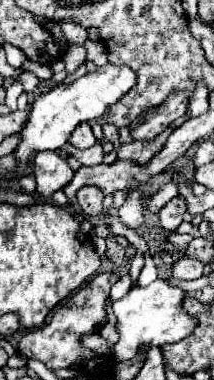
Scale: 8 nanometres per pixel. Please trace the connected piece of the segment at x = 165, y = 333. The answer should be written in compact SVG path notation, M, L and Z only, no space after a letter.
M156 279L148 287L140 285L132 287L128 295L124 295L120 301L114 301L112 311L118 317L118 333L120 333L120 341L116 343L116 353L120 355L120 361L132 359L140 343L162 347L186 339L198 327L198 321L184 311L182 305L184 297L186 291L182 291L180 287L170 285L166 279Z

